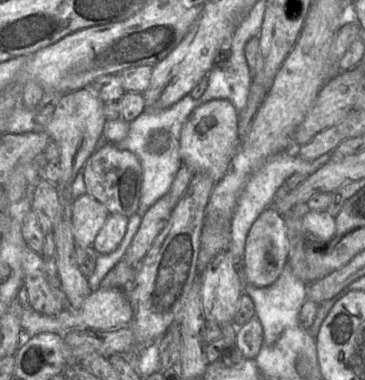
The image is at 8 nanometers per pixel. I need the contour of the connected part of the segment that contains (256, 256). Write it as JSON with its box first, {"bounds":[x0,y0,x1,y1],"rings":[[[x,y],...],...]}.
{"bounds":[242,206,289,286],"rings":[[[272,206],[267,207],[252,224],[245,243],[242,280],[256,286],[274,283],[288,261],[289,243],[284,217]]]}

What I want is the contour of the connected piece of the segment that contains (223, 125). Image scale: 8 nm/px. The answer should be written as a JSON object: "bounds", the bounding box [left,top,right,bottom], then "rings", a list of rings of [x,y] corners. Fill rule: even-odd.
{"bounds":[179,99,238,183],"rings":[[[226,99],[211,100],[195,108],[183,124],[179,138],[183,165],[193,174],[206,174],[214,183],[225,175],[238,146],[238,112]]]}

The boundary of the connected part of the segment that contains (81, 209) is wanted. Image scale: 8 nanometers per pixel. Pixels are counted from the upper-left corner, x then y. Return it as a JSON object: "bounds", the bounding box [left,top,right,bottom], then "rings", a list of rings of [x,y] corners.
{"bounds":[72,194,110,246],"rings":[[[83,194],[72,199],[72,234],[76,245],[91,246],[110,212],[94,197]]]}

